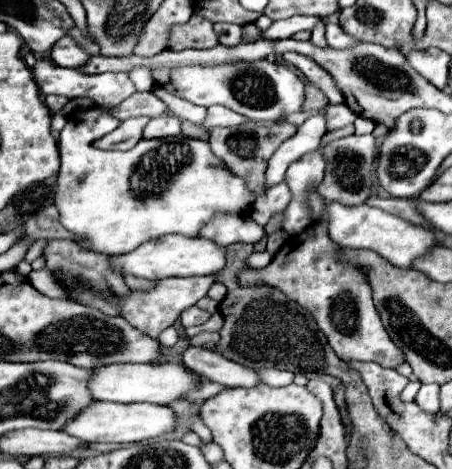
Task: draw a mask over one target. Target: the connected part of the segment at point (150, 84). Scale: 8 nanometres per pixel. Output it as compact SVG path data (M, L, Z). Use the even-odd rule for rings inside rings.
M137 68L129 73L130 79L135 83L137 91L150 91L156 85L152 73L147 68Z

